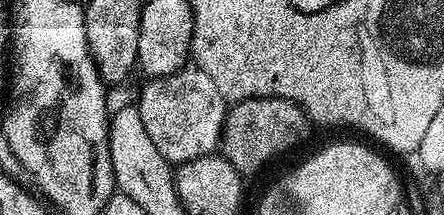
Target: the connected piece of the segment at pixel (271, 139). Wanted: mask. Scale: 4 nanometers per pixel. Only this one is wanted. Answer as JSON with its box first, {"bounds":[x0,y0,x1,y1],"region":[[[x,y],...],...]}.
{"bounds":[219,98,311,176],"region":[[[244,98],[241,102],[234,102],[228,107],[225,115],[225,127],[221,130],[219,143],[220,153],[243,176],[249,176],[256,170],[261,170],[272,158],[288,152],[292,146],[297,146],[309,134],[311,119],[298,102],[286,98]]]}

